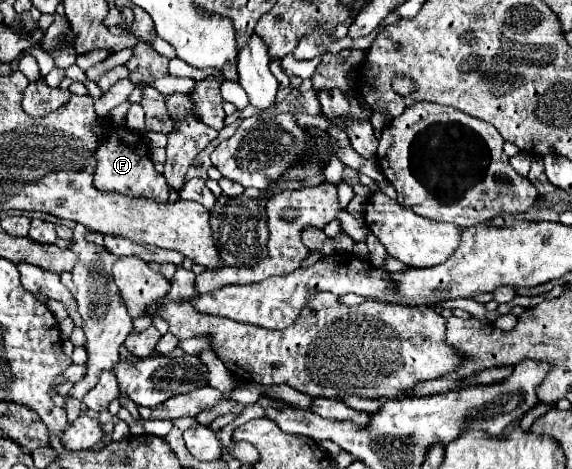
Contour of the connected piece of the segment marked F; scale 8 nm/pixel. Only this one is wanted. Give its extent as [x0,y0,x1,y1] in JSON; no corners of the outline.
[94,117,168,203]

